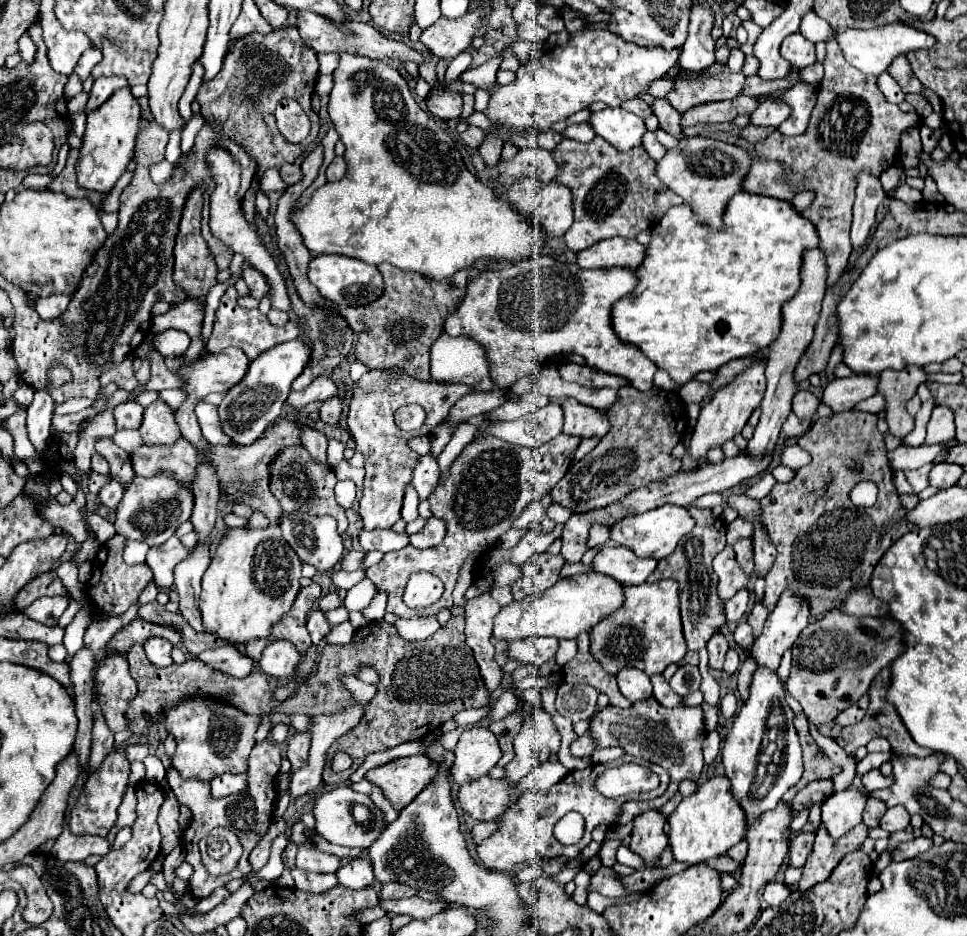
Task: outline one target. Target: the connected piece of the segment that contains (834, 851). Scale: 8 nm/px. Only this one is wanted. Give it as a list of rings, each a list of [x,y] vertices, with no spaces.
[[[821,823],[817,829],[817,839],[815,839],[813,851],[811,851],[807,863],[803,865],[803,877],[797,883],[797,887],[791,887],[791,889],[805,891],[821,881],[825,881],[831,875],[831,871],[839,865],[841,855],[849,853],[849,851],[857,851],[867,837],[869,837],[869,827],[865,827],[863,823],[853,827],[841,839],[833,839],[829,835],[829,831],[825,831],[825,825]]]

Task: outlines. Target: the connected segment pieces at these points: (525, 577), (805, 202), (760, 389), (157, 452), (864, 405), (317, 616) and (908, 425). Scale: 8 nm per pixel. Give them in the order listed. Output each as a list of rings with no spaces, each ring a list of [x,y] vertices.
[[[541,553],[541,557],[535,557],[535,567],[521,567],[521,577],[511,583],[511,591],[515,601],[525,599],[531,593],[539,593],[549,589],[559,579],[559,571],[565,565],[561,555]]]
[[[801,191],[791,203],[793,203],[793,207],[797,209],[797,211],[804,211],[807,207],[809,207],[810,203],[813,201],[815,195],[813,191]]]
[[[765,363],[749,367],[747,371],[737,375],[735,381],[731,381],[727,387],[717,391],[713,395],[711,403],[703,405],[701,415],[697,419],[697,425],[693,429],[691,443],[689,443],[691,459],[693,461],[705,461],[709,449],[713,449],[717,445],[723,445],[725,441],[729,441],[735,435],[739,435],[741,429],[745,427],[747,419],[751,417],[751,411],[759,407],[759,403],[763,399],[763,393],[765,393]]]
[[[179,437],[171,447],[141,445],[131,457],[131,463],[135,473],[143,477],[155,475],[161,469],[169,469],[179,481],[193,483],[193,473],[199,459],[195,447],[187,439]]]
[[[877,393],[877,395],[873,395],[873,397],[861,401],[861,403],[859,403],[855,409],[851,409],[851,411],[869,411],[869,413],[879,413],[879,411],[883,411],[883,397]]]
[[[313,611],[313,613],[311,613],[311,617],[309,617],[309,621],[307,621],[307,631],[309,631],[309,635],[311,635],[313,645],[319,645],[321,639],[329,633],[329,623],[327,623],[323,611]]]
[[[913,365],[905,367],[905,371],[883,371],[879,375],[877,391],[885,397],[885,421],[893,437],[903,439],[914,428],[914,417],[907,413],[905,405],[923,381],[923,369]]]

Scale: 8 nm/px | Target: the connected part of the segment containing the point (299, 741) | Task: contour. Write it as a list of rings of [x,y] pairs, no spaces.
[[[295,731],[291,737],[289,737],[289,749],[287,749],[287,757],[291,761],[291,773],[295,773],[299,767],[305,765],[307,761],[307,753],[309,753],[309,745],[311,745],[311,739],[309,739],[311,731]]]

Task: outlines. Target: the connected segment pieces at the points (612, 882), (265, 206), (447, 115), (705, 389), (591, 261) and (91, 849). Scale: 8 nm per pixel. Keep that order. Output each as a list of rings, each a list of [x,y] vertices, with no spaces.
[[[601,865],[593,875],[591,875],[591,889],[605,897],[623,897],[625,895],[625,885],[611,867]]]
[[[261,190],[256,193],[255,207],[262,219],[266,219],[268,217],[270,201]]]
[[[443,91],[443,93],[431,95],[427,99],[427,109],[431,111],[433,117],[437,117],[441,121],[451,121],[451,119],[459,119],[461,117],[463,101],[461,101],[459,93]]]
[[[689,381],[687,385],[683,385],[679,389],[679,395],[683,397],[685,403],[701,403],[711,391],[711,385],[709,383],[701,383],[701,381]]]
[[[613,237],[595,243],[593,247],[577,253],[577,263],[585,269],[607,269],[607,267],[631,267],[637,269],[645,257],[645,245],[635,239]]]
[[[63,827],[63,833],[55,839],[51,855],[59,861],[83,861],[89,855],[107,855],[109,841],[99,835],[73,835],[69,827]]]

